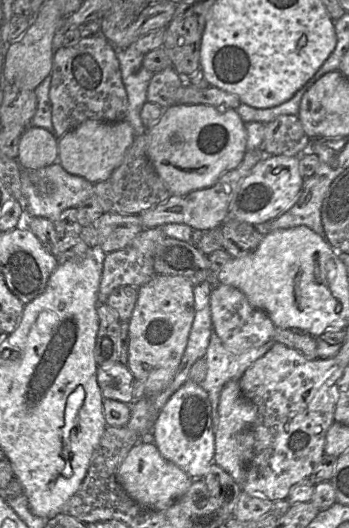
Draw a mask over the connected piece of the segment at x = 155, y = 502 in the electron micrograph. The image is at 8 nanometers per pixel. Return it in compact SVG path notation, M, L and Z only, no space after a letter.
M143 442L135 444L121 460L116 478L131 499L144 508L156 511L171 506L193 482L183 469L163 457L154 443Z

